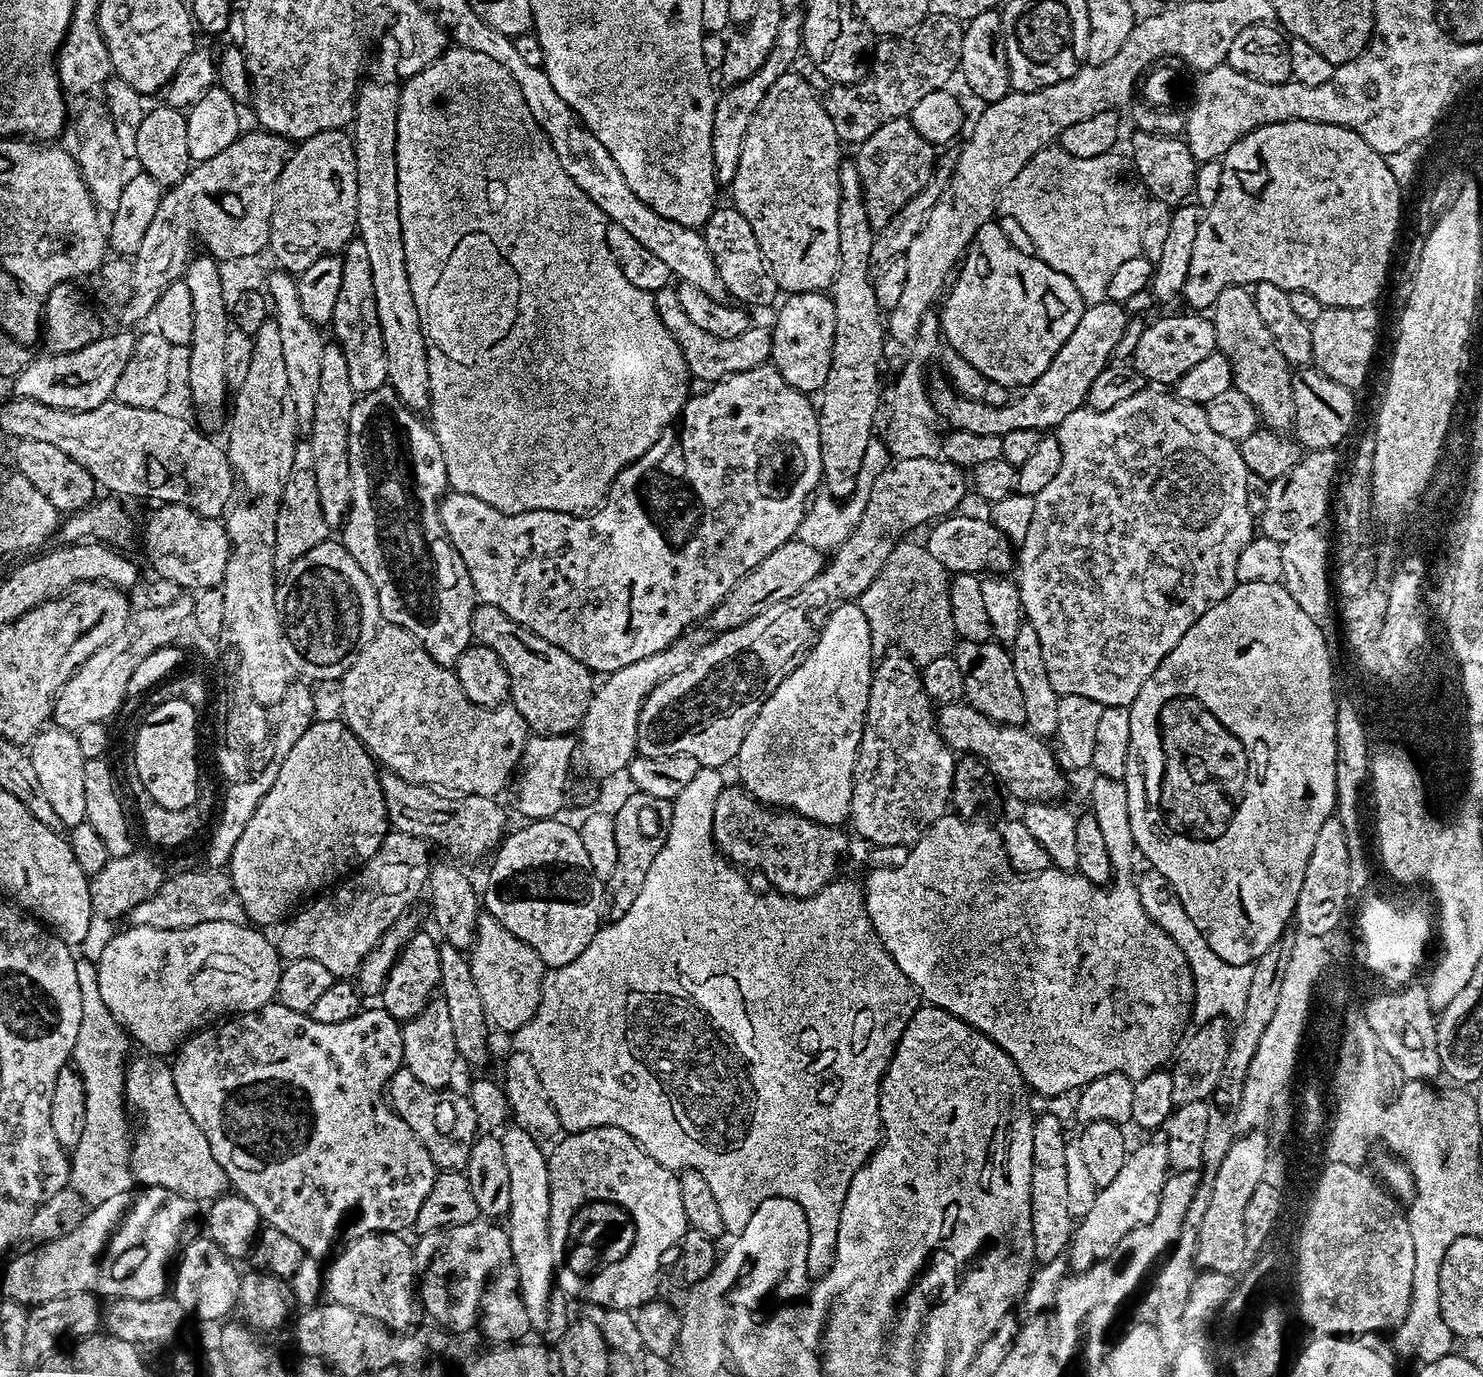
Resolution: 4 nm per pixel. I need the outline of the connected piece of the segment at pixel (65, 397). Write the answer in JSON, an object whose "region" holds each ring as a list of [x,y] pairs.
{"region":[[[120,331],[124,332],[101,335],[99,340],[90,342],[90,346],[82,346],[82,350],[29,359],[27,366],[14,378],[15,395],[67,412],[94,410],[94,406],[102,406],[102,402],[113,399],[114,386],[118,386],[118,378],[122,378],[122,370],[126,370],[136,346],[135,331]]]}

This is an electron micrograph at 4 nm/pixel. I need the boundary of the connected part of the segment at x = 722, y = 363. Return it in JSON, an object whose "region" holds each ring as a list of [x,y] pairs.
{"region":[[[669,286],[654,293],[656,297],[656,309],[658,316],[662,318],[662,326],[670,330],[674,342],[682,350],[682,358],[686,358],[686,366],[693,377],[704,382],[724,380],[727,376],[742,374],[746,370],[754,370],[754,366],[762,366],[769,363],[772,355],[772,334],[767,327],[756,328],[749,326],[745,332],[734,338],[715,337],[707,333],[701,327],[686,316],[679,301],[679,294],[675,287]]]}

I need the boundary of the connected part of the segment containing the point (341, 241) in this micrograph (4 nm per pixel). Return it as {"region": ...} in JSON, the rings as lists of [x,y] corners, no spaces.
{"region":[[[347,131],[319,132],[309,140],[301,140],[284,163],[282,174],[276,183],[274,214],[270,222],[268,248],[283,271],[299,274],[306,266],[314,266],[318,258],[339,253],[357,235],[358,214],[358,166],[356,145]]]}

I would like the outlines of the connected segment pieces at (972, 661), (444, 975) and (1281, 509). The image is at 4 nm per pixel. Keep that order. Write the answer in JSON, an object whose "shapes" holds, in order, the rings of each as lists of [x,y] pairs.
{"shapes":[[[[995,639],[986,642],[960,640],[955,645],[954,655],[958,670],[964,675],[964,700],[974,706],[986,718],[999,724],[1023,725],[1026,721],[1026,706],[1022,702],[1022,686],[1014,675],[1011,651]]],[[[446,942],[440,944],[439,961],[441,963],[440,996],[449,1007],[449,1017],[453,1026],[456,1053],[459,1059],[474,1067],[484,1067],[490,1058],[488,1032],[490,1025],[485,1014],[482,998],[479,997],[478,988],[474,983],[472,965],[465,953]]],[[[1334,448],[1305,451],[1294,470],[1282,474],[1282,478],[1271,480],[1266,494],[1266,508],[1258,516],[1258,528],[1263,536],[1283,545],[1305,530],[1320,528],[1323,520],[1329,519],[1334,485],[1338,480],[1336,455],[1338,452]]]]}

